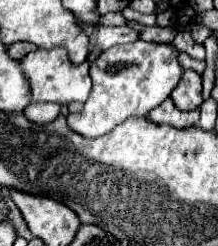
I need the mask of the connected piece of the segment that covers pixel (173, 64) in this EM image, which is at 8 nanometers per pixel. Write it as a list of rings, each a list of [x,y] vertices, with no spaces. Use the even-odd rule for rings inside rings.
[[[134,41],[106,49],[92,65],[92,93],[80,113],[68,115],[68,127],[86,137],[100,137],[130,117],[146,117],[154,105],[160,105],[182,79],[182,65],[172,43]]]

